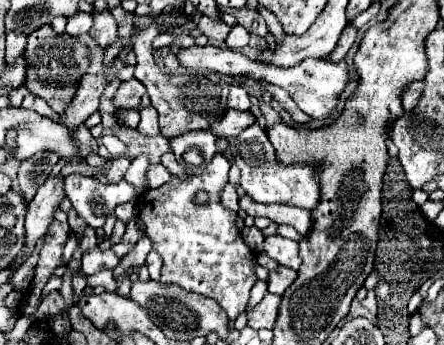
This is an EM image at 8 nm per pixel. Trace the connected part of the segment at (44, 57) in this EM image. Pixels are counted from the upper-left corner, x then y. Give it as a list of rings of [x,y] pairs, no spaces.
[[[50,25],[36,29],[28,35],[26,41],[26,81],[24,85],[32,95],[46,99],[46,103],[56,111],[64,113],[70,105],[74,93],[78,91],[78,83],[82,75],[86,75],[90,65],[90,49],[68,33],[56,33]]]

